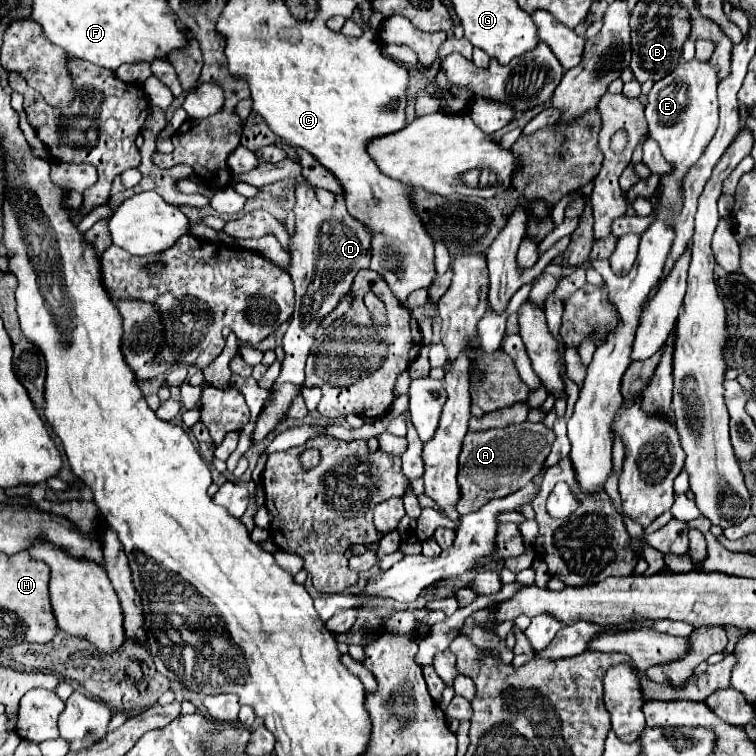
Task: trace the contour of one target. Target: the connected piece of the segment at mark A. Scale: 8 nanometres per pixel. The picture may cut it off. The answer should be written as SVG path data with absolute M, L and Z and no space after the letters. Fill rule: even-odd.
M525 420L519 426L507 426L501 430L485 430L485 432L469 432L463 442L463 450L459 454L459 484L463 498L459 502L459 512L469 514L477 512L487 500L503 498L509 492L523 488L543 466L547 452L551 452L551 444L555 442L553 428L547 428L541 422Z

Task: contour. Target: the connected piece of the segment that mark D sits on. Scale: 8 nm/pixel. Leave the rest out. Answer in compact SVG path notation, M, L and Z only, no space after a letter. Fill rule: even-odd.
M297 186L297 202L295 202L297 228L291 236L291 266L287 272L295 284L295 312L291 316L289 328L283 336L285 358L281 364L281 374L269 390L269 398L265 400L263 410L255 420L255 430L251 434L253 446L267 440L267 436L281 424L287 416L293 398L301 392L305 380L305 362L309 358L309 350L315 342L315 332L321 328L321 320L337 308L345 294L349 294L353 278L359 270L369 268L371 262L371 232L355 220L347 208L343 196L337 196L335 208L321 208L317 204L315 192L309 186Z

